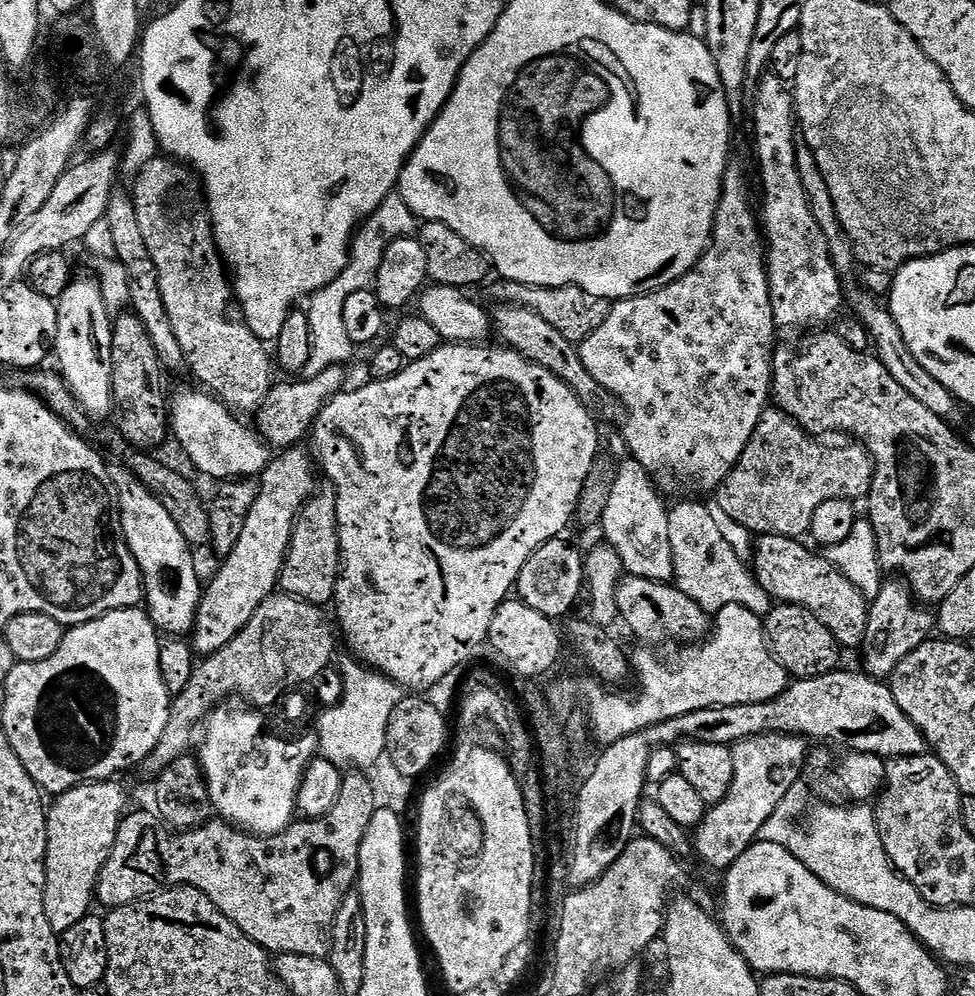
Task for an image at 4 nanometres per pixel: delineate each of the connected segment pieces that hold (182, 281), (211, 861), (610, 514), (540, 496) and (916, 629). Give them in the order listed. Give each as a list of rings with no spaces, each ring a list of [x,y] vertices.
[[[157,158],[154,160],[151,160],[151,162],[144,167],[141,172],[138,173],[136,177],[134,177],[134,183],[136,184],[133,186],[133,188],[130,188],[130,195],[132,198],[132,205],[134,206],[134,210],[138,214],[138,227],[142,229],[142,238],[146,238],[146,250],[150,250],[150,258],[154,262],[154,266],[156,267],[156,277],[158,278],[158,286],[160,287],[160,294],[162,296],[162,300],[164,302],[164,308],[166,308],[166,314],[168,314],[168,320],[170,320],[170,326],[172,326],[172,332],[174,332],[174,336],[176,336],[176,340],[178,340],[178,344],[181,346],[185,367],[187,368],[187,371],[191,371],[197,378],[198,381],[202,382],[201,384],[207,391],[210,391],[213,395],[217,396],[217,399],[222,401],[227,407],[230,407],[231,409],[234,409],[235,411],[238,410],[249,410],[249,412],[256,411],[257,408],[260,407],[260,404],[262,401],[265,400],[265,398],[268,396],[268,392],[272,385],[272,378],[270,378],[270,366],[272,367],[272,360],[268,351],[264,350],[266,348],[265,343],[257,338],[254,333],[250,331],[250,329],[247,327],[246,324],[242,323],[241,321],[234,322],[228,318],[228,306],[232,304],[232,299],[234,296],[233,289],[230,287],[230,276],[229,273],[226,271],[226,265],[223,260],[220,259],[220,251],[216,249],[216,236],[212,233],[212,220],[208,216],[208,206],[204,199],[204,193],[202,191],[202,184],[201,181],[198,179],[195,172],[192,171],[191,168],[171,159],[171,158]]]
[[[129,811],[120,821],[116,841],[96,883],[95,899],[99,903],[101,900],[105,909],[121,908],[124,904],[155,896],[165,888],[189,884],[202,890],[202,894],[206,894],[206,898],[210,898],[210,902],[214,902],[214,906],[218,906],[218,910],[226,914],[226,918],[230,918],[246,938],[262,946],[265,952],[327,957],[332,923],[340,903],[338,898],[324,898],[324,816],[301,819],[273,836],[257,836],[219,818],[213,818],[198,828],[173,834],[158,823],[151,811],[148,812]]]
[[[624,458],[619,461],[614,490],[610,490],[610,499],[606,505],[606,514],[602,514],[599,527],[604,528],[603,539],[622,558],[624,571],[630,576],[641,576],[647,580],[668,582],[675,574],[674,556],[671,554],[669,523],[667,522],[669,505],[664,505],[665,497],[658,491],[647,470],[636,460]]]
[[[441,343],[439,348],[434,350],[434,354],[426,354],[426,358],[421,360],[413,360],[405,363],[404,369],[398,374],[394,374],[394,378],[386,378],[385,380],[372,380],[364,384],[361,388],[345,390],[339,392],[333,400],[318,414],[315,424],[312,426],[310,433],[310,441],[316,447],[314,451],[315,459],[324,467],[324,472],[328,475],[328,480],[336,494],[336,517],[338,518],[338,538],[340,539],[340,581],[336,583],[336,595],[334,597],[334,609],[336,608],[335,623],[338,625],[339,635],[348,643],[348,648],[353,657],[359,663],[377,671],[381,676],[388,677],[393,685],[400,684],[404,690],[411,690],[413,693],[420,694],[425,690],[423,688],[432,688],[439,680],[444,680],[476,647],[482,645],[488,639],[488,631],[490,630],[490,622],[494,622],[494,614],[498,610],[498,606],[509,599],[510,593],[515,589],[518,574],[522,574],[522,566],[526,566],[526,558],[530,558],[530,554],[534,554],[534,550],[538,550],[538,546],[542,546],[546,542],[557,539],[561,535],[560,532],[569,523],[574,520],[576,503],[578,502],[578,494],[582,494],[582,482],[586,482],[586,474],[590,474],[590,466],[596,460],[598,453],[602,448],[602,432],[596,429],[597,421],[586,410],[586,406],[582,406],[582,402],[574,394],[574,390],[570,390],[570,386],[566,386],[566,382],[562,382],[562,378],[554,378],[554,374],[550,374],[550,370],[542,370],[542,366],[538,366],[534,362],[524,360],[522,354],[512,351],[507,346],[495,346],[496,348],[484,348],[488,346],[477,346],[474,344],[450,344]]]
[[[888,578],[883,581],[876,596],[871,597],[868,606],[868,617],[866,618],[866,634],[863,642],[860,643],[858,655],[862,663],[863,671],[873,676],[876,680],[887,681],[892,671],[906,658],[906,654],[914,654],[918,646],[922,646],[933,635],[936,628],[935,615],[923,603],[917,601],[912,595],[912,589],[903,579]]]

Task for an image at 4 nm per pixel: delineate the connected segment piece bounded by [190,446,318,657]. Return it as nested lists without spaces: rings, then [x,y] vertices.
[[[293,446],[281,451],[270,461],[266,471],[260,473],[254,506],[246,518],[246,526],[242,526],[238,546],[234,546],[229,556],[223,557],[221,564],[224,565],[203,589],[190,633],[190,643],[201,657],[222,650],[222,646],[233,640],[246,622],[254,618],[254,610],[277,591],[296,516],[318,488],[316,476],[312,473],[313,457],[309,453],[308,457],[302,449]]]

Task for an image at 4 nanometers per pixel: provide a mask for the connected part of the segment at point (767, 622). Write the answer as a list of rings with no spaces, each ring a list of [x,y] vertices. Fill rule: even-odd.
[[[777,603],[767,616],[763,617],[764,637],[768,640],[768,648],[776,655],[777,662],[788,671],[789,677],[805,680],[806,678],[818,678],[822,674],[830,674],[837,671],[842,655],[839,642],[802,606]]]

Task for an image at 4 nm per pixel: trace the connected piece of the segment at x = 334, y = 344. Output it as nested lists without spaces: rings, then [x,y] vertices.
[[[399,194],[387,196],[382,206],[378,206],[378,210],[374,210],[374,214],[366,217],[364,223],[357,227],[348,253],[348,265],[342,270],[342,274],[338,274],[338,278],[334,278],[330,286],[313,292],[307,301],[309,304],[306,304],[306,311],[310,322],[310,362],[304,368],[305,377],[322,374],[335,364],[347,365],[347,360],[354,352],[354,346],[342,322],[342,306],[346,306],[346,298],[350,298],[350,294],[355,294],[358,290],[373,287],[378,266],[382,266],[382,254],[386,254],[386,246],[390,246],[390,242],[398,242],[398,238],[416,236],[417,232],[416,215],[412,213],[410,206],[406,206],[406,202]]]

